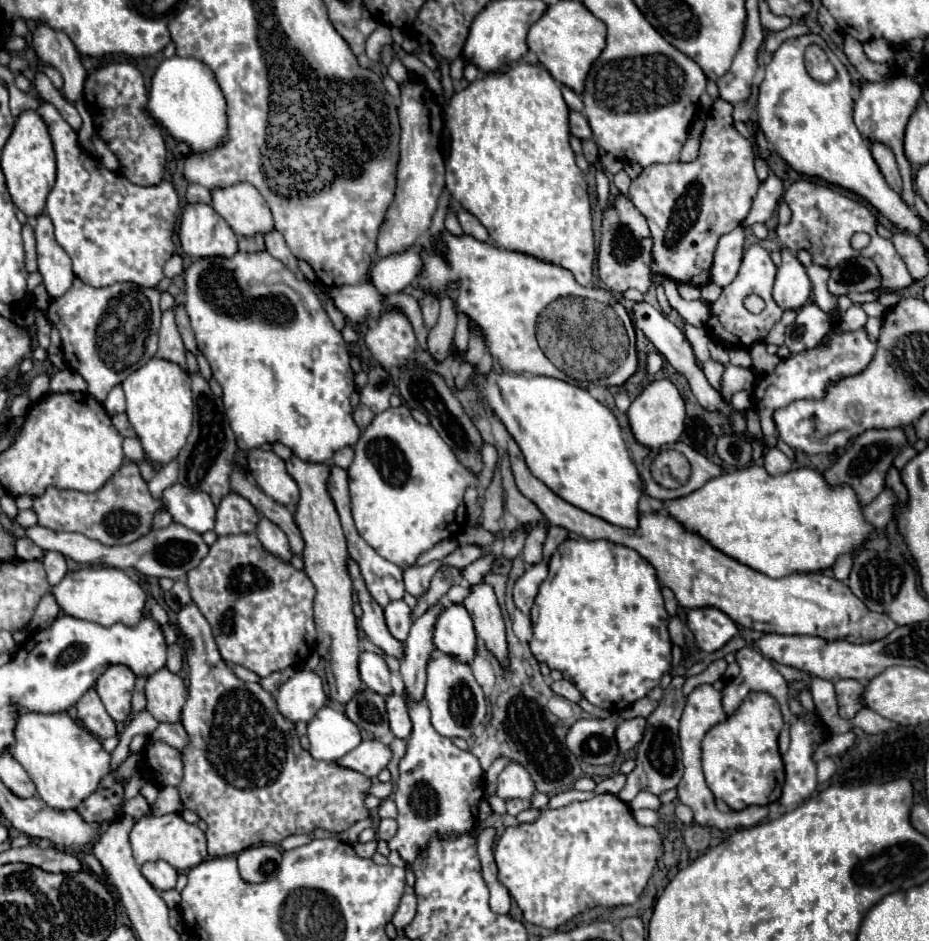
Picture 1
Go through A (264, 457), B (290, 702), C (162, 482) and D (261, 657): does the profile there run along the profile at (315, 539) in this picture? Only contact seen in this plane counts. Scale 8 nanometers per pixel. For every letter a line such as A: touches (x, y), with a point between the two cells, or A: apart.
A: touches (296, 483)
B: touches (326, 690)
C: apart
D: touches (312, 607)

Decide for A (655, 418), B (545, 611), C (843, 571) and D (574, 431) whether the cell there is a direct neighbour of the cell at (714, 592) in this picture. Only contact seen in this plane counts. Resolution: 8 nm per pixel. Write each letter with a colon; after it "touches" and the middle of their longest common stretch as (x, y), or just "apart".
A: apart
B: touches (625, 546)
C: touches (837, 578)
D: touches (566, 500)

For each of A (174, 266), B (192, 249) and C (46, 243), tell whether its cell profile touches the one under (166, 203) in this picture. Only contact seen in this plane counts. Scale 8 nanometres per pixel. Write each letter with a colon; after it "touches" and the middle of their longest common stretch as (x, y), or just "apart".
A: touches (165, 263)
B: touches (177, 229)
C: touches (59, 243)

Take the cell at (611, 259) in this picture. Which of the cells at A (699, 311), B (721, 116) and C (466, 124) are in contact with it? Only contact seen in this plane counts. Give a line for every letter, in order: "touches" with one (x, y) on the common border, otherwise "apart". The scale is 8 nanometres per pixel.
A: touches (651, 274)
B: touches (647, 226)
C: touches (595, 259)

